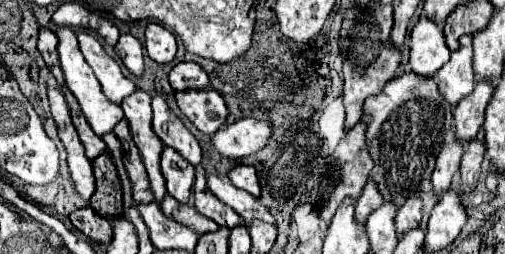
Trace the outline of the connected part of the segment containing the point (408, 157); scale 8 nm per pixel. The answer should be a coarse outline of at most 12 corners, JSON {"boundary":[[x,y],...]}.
{"boundary":[[410,71],[364,101],[370,179],[400,207],[432,191],[454,119]]}

